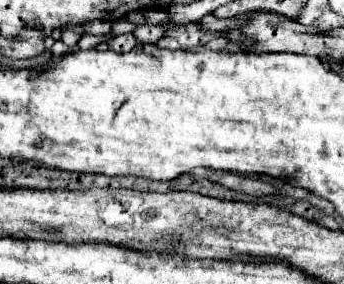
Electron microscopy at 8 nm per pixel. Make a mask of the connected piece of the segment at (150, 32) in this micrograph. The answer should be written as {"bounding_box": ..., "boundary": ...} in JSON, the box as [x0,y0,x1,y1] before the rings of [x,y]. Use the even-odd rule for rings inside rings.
{"bounding_box":[133,26,165,44],"boundary":[[[137,26],[133,30],[133,36],[139,44],[155,44],[165,32],[165,26]]]}

